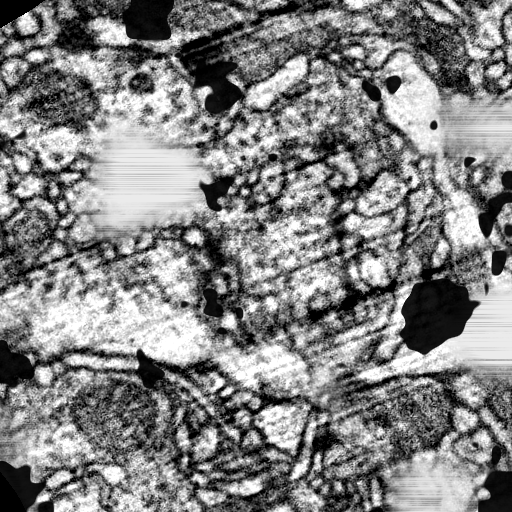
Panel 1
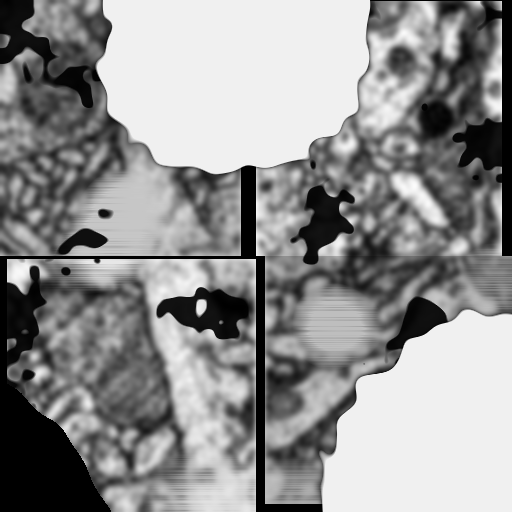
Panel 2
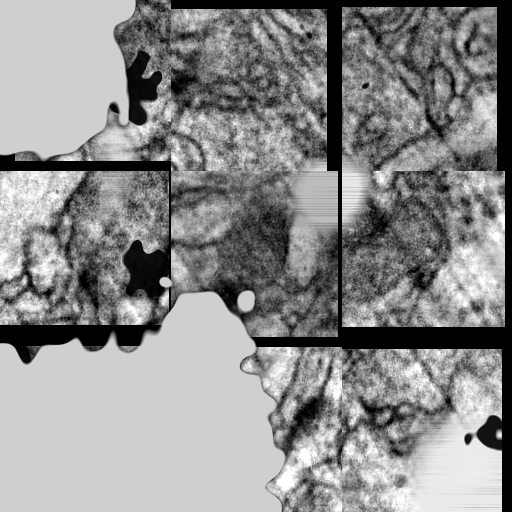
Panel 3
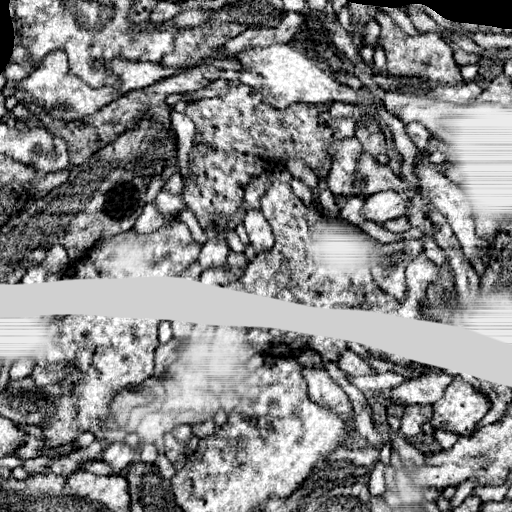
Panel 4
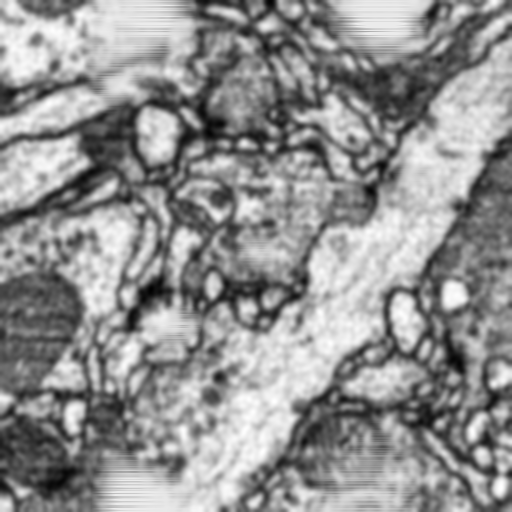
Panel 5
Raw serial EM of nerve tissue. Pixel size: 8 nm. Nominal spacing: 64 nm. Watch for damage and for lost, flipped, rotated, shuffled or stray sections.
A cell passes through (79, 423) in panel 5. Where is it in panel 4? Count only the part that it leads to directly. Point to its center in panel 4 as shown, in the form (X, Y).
(119, 456)

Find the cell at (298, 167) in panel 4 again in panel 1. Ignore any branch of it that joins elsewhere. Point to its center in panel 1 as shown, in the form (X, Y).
(340, 156)

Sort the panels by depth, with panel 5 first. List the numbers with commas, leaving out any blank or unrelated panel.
5, 3, 2, 1, 4

